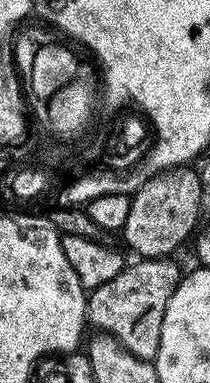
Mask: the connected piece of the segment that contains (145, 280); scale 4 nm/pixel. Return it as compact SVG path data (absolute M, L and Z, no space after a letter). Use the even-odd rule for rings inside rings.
M141 260L133 267L125 268L124 273L114 283L106 287L91 290L88 298L88 325L103 331L107 336L117 337L138 359L155 362L162 343L162 323L166 323L166 307L170 307L170 299L174 299L176 290L172 287L172 273L164 273L160 269L156 276L148 272L148 261Z

